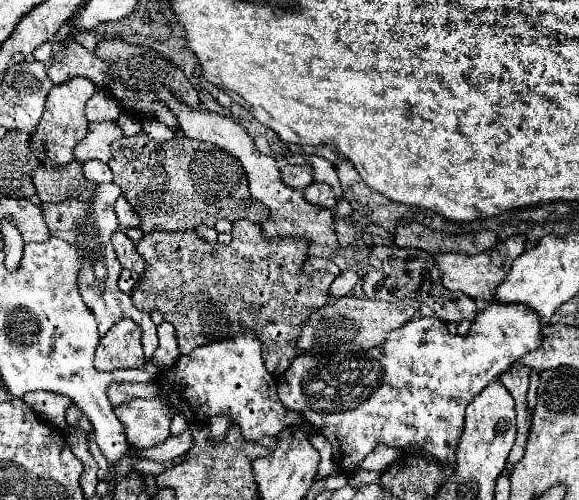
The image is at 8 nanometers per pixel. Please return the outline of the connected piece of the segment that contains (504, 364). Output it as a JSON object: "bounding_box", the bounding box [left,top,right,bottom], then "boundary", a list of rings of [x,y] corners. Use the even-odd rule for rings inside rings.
{"bounding_box":[279,303,543,473],"boundary":[[[489,303],[485,311],[481,311],[475,321],[471,323],[471,331],[466,337],[459,335],[452,336],[447,329],[447,325],[435,317],[417,317],[407,321],[405,325],[401,325],[399,329],[393,329],[387,339],[367,351],[359,351],[359,353],[341,353],[341,355],[331,355],[331,357],[315,357],[315,355],[299,355],[293,359],[291,367],[285,371],[285,381],[279,383],[279,399],[283,401],[283,405],[291,411],[301,411],[305,415],[305,419],[319,429],[319,433],[323,433],[329,443],[333,445],[333,461],[347,473],[351,473],[359,461],[363,461],[375,447],[379,445],[387,445],[387,447],[395,447],[395,449],[407,449],[409,445],[417,445],[423,447],[425,451],[429,451],[433,457],[437,457],[439,461],[447,463],[451,469],[455,467],[455,453],[457,453],[457,445],[463,433],[463,425],[465,425],[465,409],[467,405],[493,381],[499,381],[499,375],[503,371],[507,371],[511,367],[511,363],[515,363],[517,359],[521,359],[525,353],[535,351],[539,347],[539,341],[543,339],[541,333],[543,325],[539,325],[539,315],[531,313],[531,309],[527,309],[527,305],[499,305],[499,303]]]}

